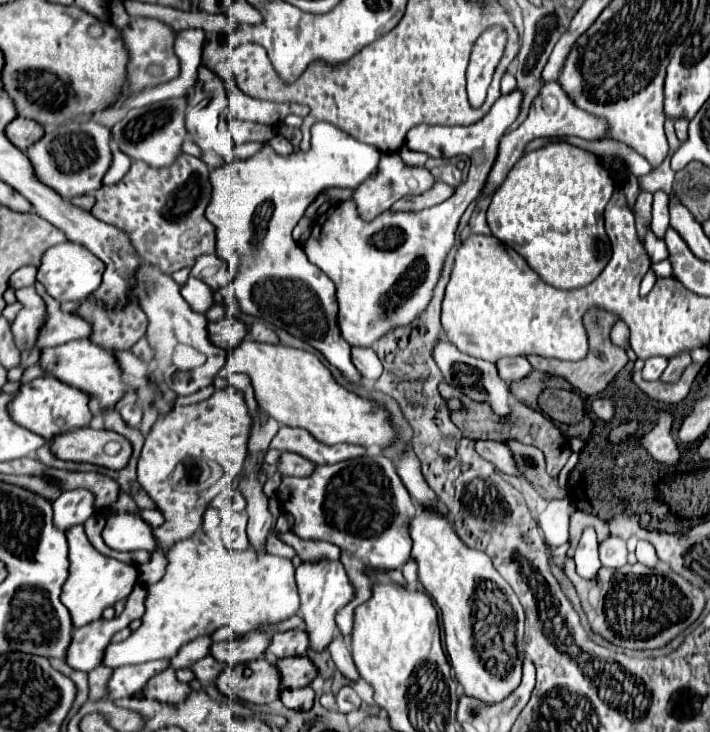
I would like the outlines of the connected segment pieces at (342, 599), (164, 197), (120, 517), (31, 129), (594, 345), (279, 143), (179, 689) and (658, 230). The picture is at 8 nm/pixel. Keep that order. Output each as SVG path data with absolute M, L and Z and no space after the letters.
M316 562L316 564L300 564L296 570L296 584L298 584L298 592L300 592L300 610L298 616L302 616L304 624L306 624L306 634L308 634L308 642L312 650L322 652L328 648L336 624L334 624L334 616L340 608L344 608L352 598L354 598L354 586L350 584L346 570L342 568L340 562Z
M180 154L178 160L170 164L170 168L150 168L148 164L132 162L128 174L118 184L102 186L100 190L96 190L96 204L90 210L90 214L126 232L134 250L144 262L158 266L164 274L174 274L180 268L192 268L198 256L216 252L214 226L204 218L204 210L212 196L208 176L208 166L200 158L190 154Z
M112 514L106 520L106 528L102 532L104 542L114 550L146 550L148 538L154 538L152 526L144 522L140 516L132 514Z
M14 118L6 128L4 128L6 138L20 148L22 152L32 146L34 142L38 142L44 136L44 130L40 124L36 124L34 120L26 120L26 118Z
M590 308L584 316L584 324L586 324L586 332L588 332L588 344L590 344L590 350L588 350L588 356L584 360L578 360L578 362L562 362L562 360L556 360L556 358L544 358L544 356L528 356L528 362L532 364L534 370L540 370L540 372L546 372L546 374L552 374L552 376L562 376L566 378L580 394L586 394L586 396L594 396L598 392L602 392L610 380L626 366L628 362L628 356L626 356L626 348L620 348L616 344L612 344L610 340L610 330L612 326L618 322L620 318L602 310L602 308Z
M274 136L270 142L268 142L278 154L282 154L282 156L286 156L286 154L292 154L292 144L284 138L284 136Z
M166 668L152 676L144 688L144 698L152 698L158 702L168 702L168 704L178 704L190 694L190 686L182 684L176 680L176 674L172 668Z
M664 192L654 194L654 210L652 210L652 232L662 240L666 228L670 224L670 198Z

